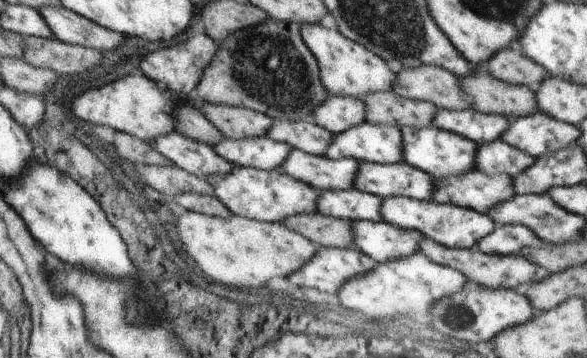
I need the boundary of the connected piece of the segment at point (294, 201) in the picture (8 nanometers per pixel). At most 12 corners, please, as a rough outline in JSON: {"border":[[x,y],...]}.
{"border":[[282,170],[207,176],[234,215],[318,213],[320,189]]}

